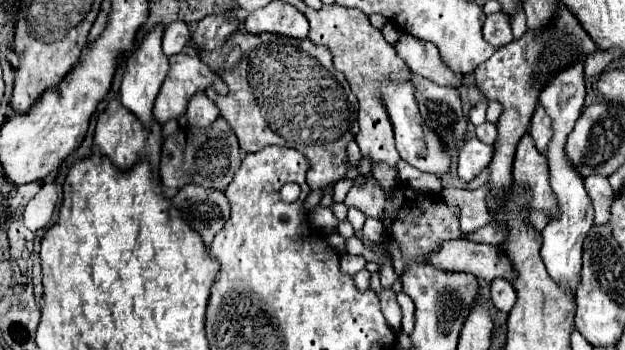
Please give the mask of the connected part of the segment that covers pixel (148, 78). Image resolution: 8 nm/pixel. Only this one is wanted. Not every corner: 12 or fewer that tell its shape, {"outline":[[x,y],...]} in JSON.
{"outline":[[155,27],[125,59],[121,105],[145,129],[169,71]]}

